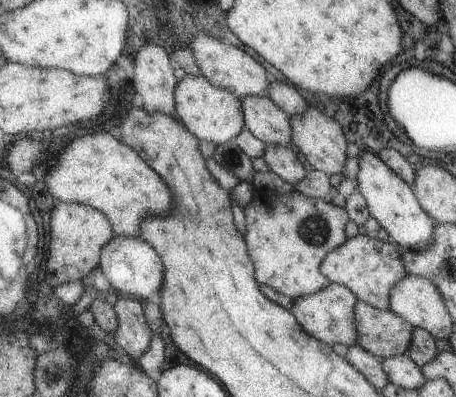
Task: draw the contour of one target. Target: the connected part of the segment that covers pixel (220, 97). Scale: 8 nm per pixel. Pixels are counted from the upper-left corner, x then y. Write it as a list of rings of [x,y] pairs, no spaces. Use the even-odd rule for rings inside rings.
[[[204,74],[186,75],[178,82],[175,116],[183,122],[191,134],[216,146],[238,137],[246,126],[243,100],[231,91],[215,86]]]

